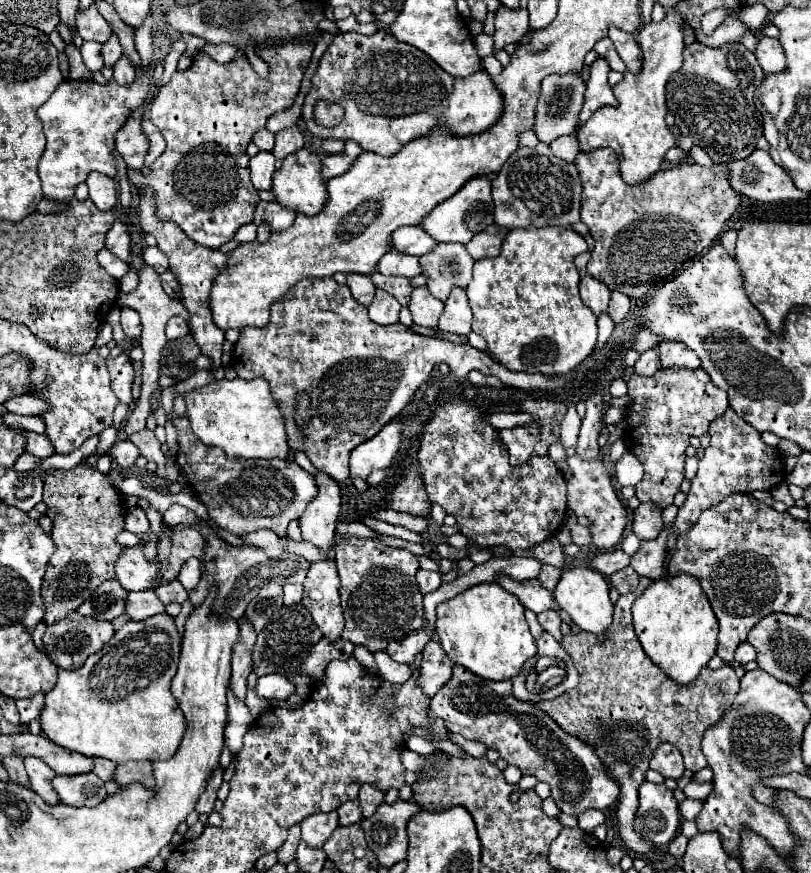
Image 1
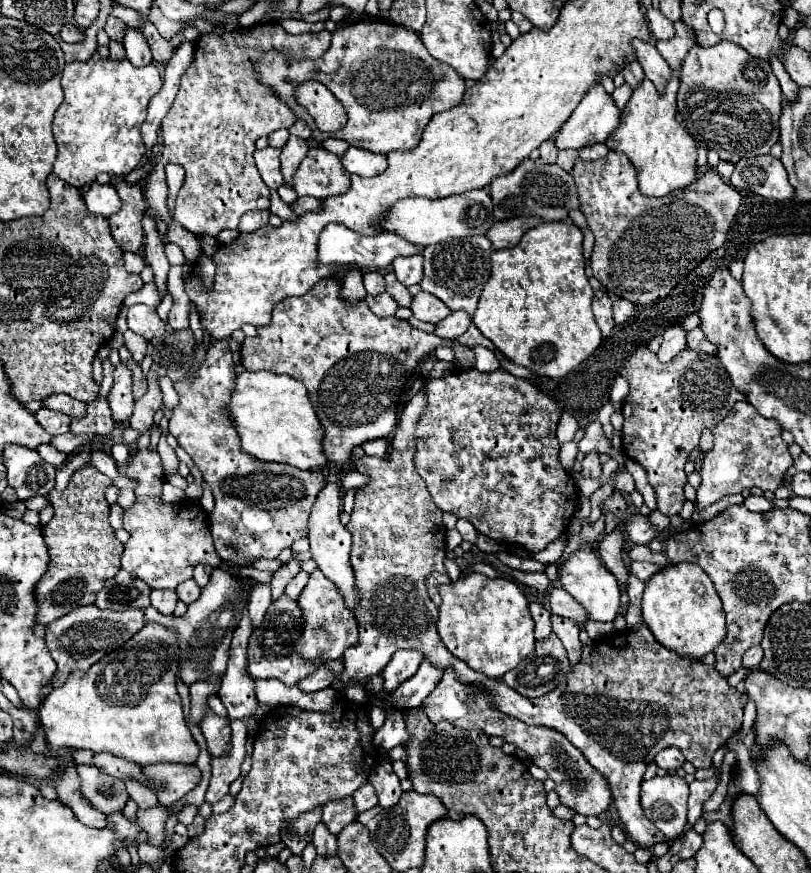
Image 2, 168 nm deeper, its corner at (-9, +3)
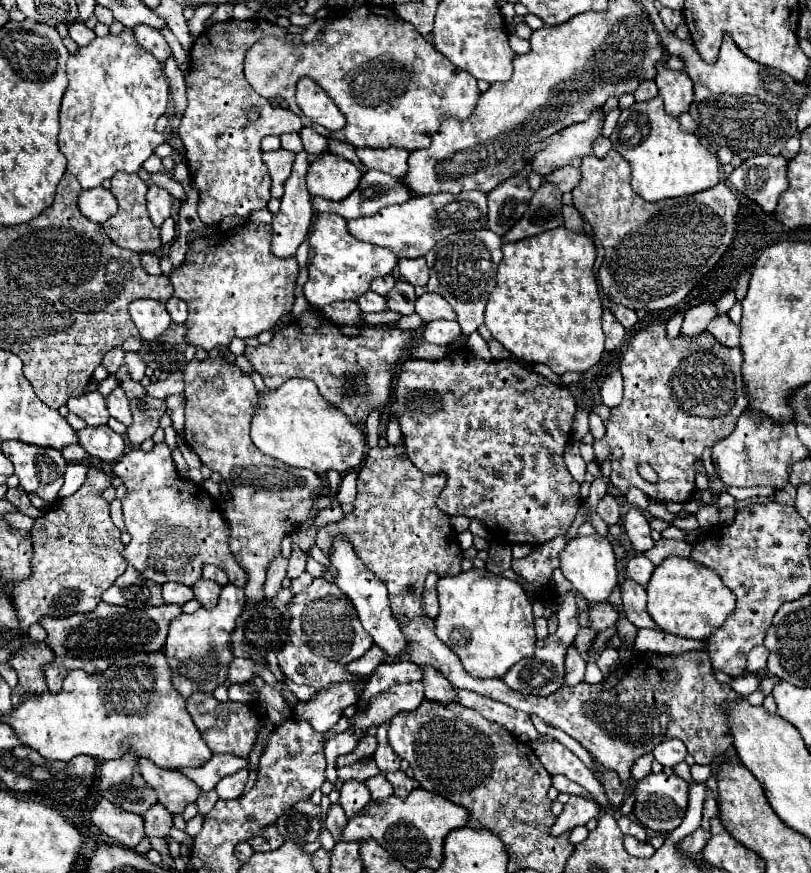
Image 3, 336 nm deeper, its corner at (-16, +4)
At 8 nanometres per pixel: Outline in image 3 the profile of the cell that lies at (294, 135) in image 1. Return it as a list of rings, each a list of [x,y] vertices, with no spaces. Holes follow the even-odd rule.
[[[300,152],[300,154],[296,154],[292,174],[284,184],[284,196],[280,200],[282,202],[280,214],[274,214],[274,218],[272,218],[272,232],[274,232],[274,236],[272,236],[272,254],[276,254],[278,258],[296,256],[296,250],[302,244],[302,240],[306,238],[308,228],[310,228],[310,220],[314,216],[310,192],[306,188],[306,170],[308,170],[308,154]]]

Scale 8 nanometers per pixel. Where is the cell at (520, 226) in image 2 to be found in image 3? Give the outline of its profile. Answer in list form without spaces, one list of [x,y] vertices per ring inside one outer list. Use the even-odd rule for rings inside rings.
[[[546,182],[538,188],[538,192],[530,198],[526,216],[502,238],[504,242],[518,242],[542,232],[548,232],[552,228],[558,228],[564,224],[562,218],[562,192],[558,186]]]

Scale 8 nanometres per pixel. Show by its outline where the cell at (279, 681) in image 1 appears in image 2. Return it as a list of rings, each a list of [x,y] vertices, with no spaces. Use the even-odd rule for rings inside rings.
[[[321,667],[321,669],[319,669],[319,671],[315,671],[313,675],[309,675],[309,677],[301,679],[297,685],[299,685],[299,689],[301,689],[301,691],[313,693],[313,691],[319,691],[319,689],[329,687],[329,685],[331,685],[331,681],[333,681],[333,673],[331,673],[329,669],[325,669],[325,667]]]

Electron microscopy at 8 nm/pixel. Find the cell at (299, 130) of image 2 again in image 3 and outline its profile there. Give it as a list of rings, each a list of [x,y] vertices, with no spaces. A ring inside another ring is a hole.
[[[302,128],[302,130],[300,130],[300,136],[302,136],[302,142],[304,142],[304,150],[306,150],[308,154],[320,156],[320,154],[324,154],[324,152],[328,150],[328,138],[320,136],[316,130],[312,130],[312,128]]]

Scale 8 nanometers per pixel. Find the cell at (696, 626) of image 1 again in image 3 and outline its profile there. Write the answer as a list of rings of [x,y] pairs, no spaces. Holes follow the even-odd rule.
[[[678,556],[666,558],[660,566],[654,568],[654,574],[646,584],[646,592],[648,614],[658,624],[658,628],[682,638],[710,638],[710,634],[722,626],[722,622],[734,610],[734,594],[722,584],[720,576],[714,570],[698,564],[696,560]]]

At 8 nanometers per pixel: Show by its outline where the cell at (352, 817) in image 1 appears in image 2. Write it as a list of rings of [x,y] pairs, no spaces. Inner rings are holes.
[[[367,783],[365,787],[361,787],[361,791],[355,791],[353,801],[355,801],[355,811],[361,813],[361,811],[367,811],[377,805],[377,795],[375,795],[373,787]]]

